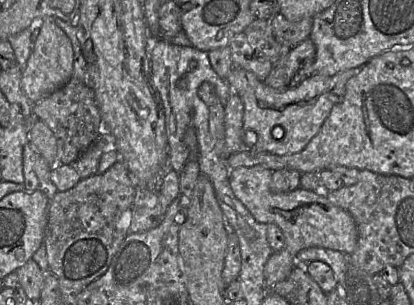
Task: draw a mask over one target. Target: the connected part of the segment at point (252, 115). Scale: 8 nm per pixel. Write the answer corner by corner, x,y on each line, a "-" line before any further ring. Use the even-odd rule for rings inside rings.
233,66
226,81
243,102
243,130
254,131
257,136
255,145
246,146
246,152
283,156
302,151
318,134
338,97
343,97
347,81
359,70
353,68
333,76
311,75
298,86
278,90
259,81
252,72

